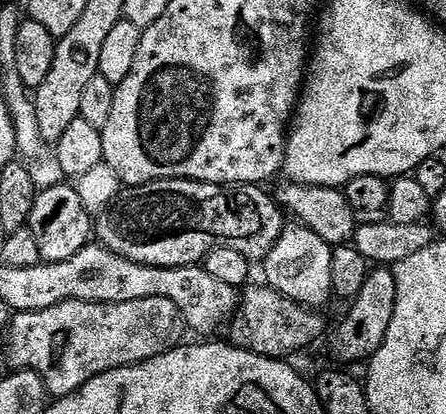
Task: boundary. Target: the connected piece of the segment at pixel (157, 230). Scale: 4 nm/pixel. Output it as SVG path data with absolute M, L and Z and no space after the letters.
M156 178L142 186L122 189L115 201L106 206L95 218L95 238L116 254L145 266L195 266L204 263L213 249L231 246L249 258L250 263L261 264L279 240L283 229L282 211L260 185L220 186L210 182L196 182L185 178Z

